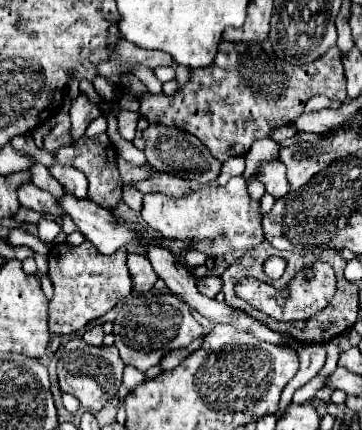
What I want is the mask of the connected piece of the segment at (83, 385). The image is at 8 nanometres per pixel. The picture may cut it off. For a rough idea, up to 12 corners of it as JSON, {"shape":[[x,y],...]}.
{"shape":[[71,339],[57,363],[61,393],[97,413],[117,395],[115,347]]}

